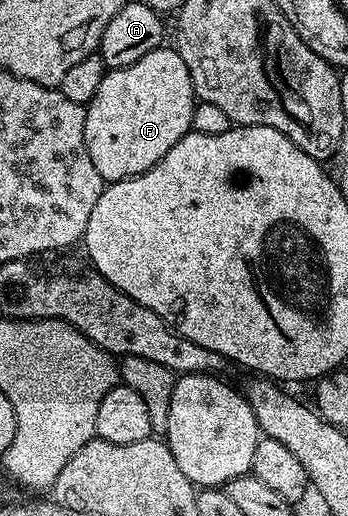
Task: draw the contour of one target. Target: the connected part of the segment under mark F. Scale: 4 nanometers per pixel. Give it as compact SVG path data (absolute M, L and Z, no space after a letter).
M176 47L156 48L151 50L151 54L143 54L139 62L131 62L131 66L106 71L103 82L99 82L99 90L95 90L95 98L91 98L85 109L87 150L101 179L112 182L151 170L151 166L158 164L163 154L167 154L167 150L171 150L171 146L175 146L175 142L183 139L192 129L194 103L191 74Z

